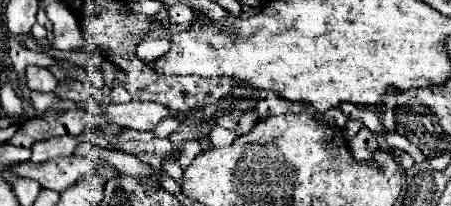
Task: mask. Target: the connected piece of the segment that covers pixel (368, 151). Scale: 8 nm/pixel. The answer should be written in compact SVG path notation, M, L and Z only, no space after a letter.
M361 128L351 140L349 140L349 152L355 156L355 160L373 162L373 152L379 148L377 136L369 128Z

